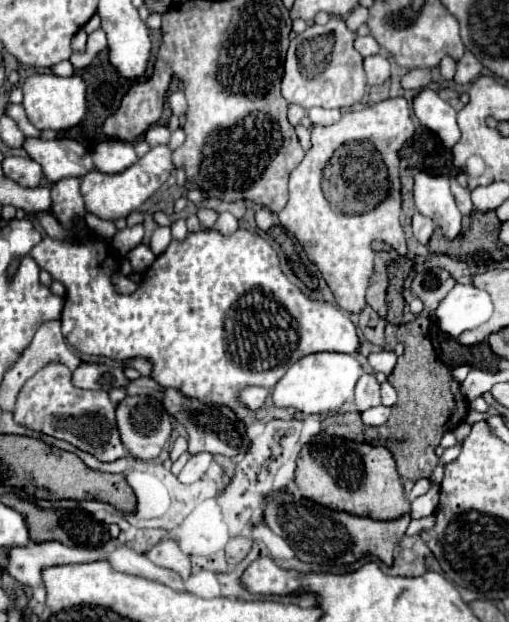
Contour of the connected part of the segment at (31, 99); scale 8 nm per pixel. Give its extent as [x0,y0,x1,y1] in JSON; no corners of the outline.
[24,74,86,130]

